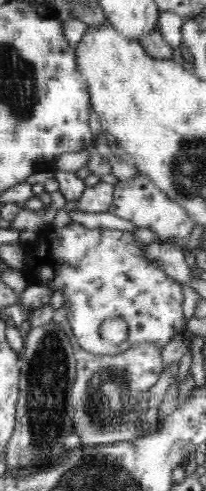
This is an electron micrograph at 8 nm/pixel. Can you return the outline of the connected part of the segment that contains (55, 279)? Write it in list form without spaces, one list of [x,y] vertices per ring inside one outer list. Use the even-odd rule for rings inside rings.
[[[70,222],[64,227],[50,225],[37,233],[32,255],[41,261],[28,260],[21,269],[30,284],[42,283],[52,289],[52,294],[62,289],[64,305],[68,312],[68,323],[78,345],[87,352],[101,356],[116,356],[126,352],[136,343],[158,343],[162,350],[169,340],[187,324],[182,312],[183,294],[180,283],[171,279],[157,264],[148,260],[141,250],[146,246],[134,240],[132,231],[110,228],[86,228]],[[108,318],[120,318],[128,326],[124,342],[114,345],[100,336],[100,326]]]

